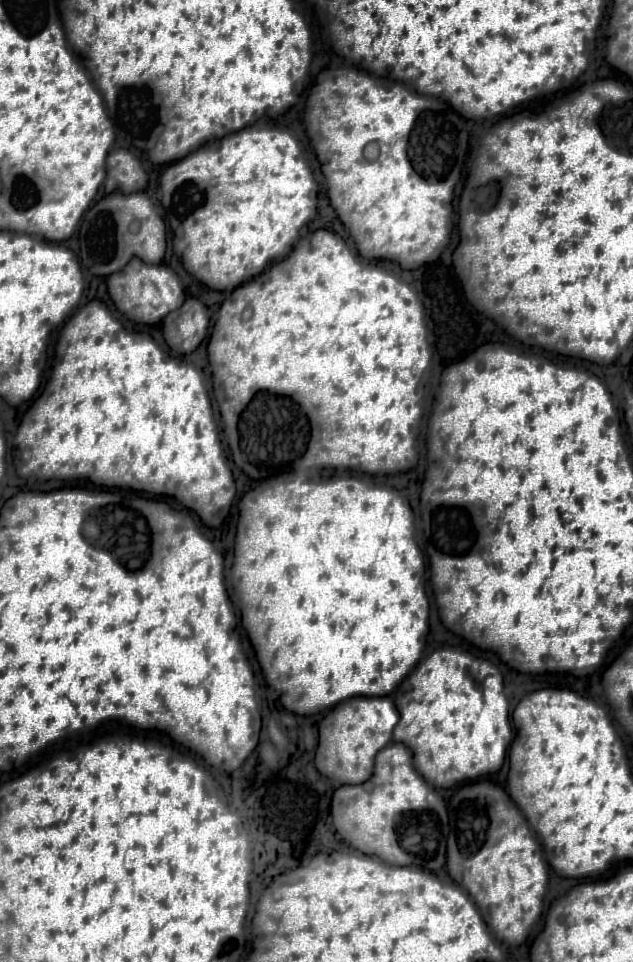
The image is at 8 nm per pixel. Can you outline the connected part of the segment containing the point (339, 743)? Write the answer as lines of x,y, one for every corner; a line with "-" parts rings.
348,698
332,708
320,722
320,744
316,768
322,776
338,784
364,784
374,772
376,754
392,742
392,730
400,714
392,698

